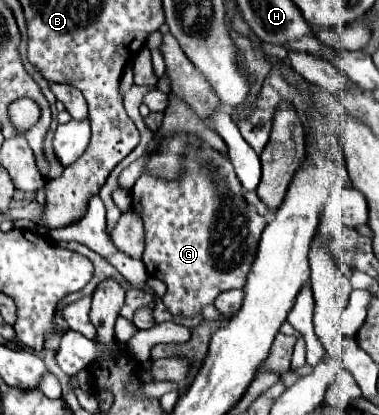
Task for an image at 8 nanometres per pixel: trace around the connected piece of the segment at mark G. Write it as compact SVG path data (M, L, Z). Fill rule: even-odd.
M187 145L181 165L185 171L177 179L141 175L131 189L131 207L145 225L143 263L151 277L167 285L165 307L173 315L195 317L219 293L245 285L267 219L257 209L247 209L245 189L225 153Z

